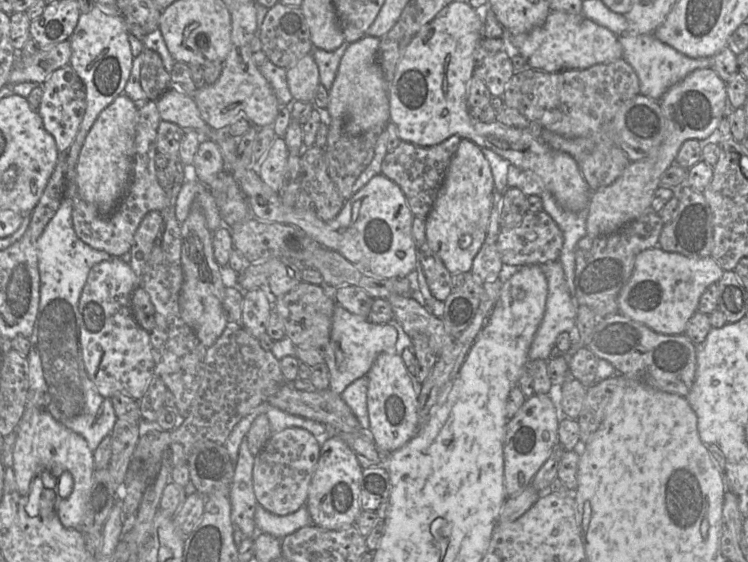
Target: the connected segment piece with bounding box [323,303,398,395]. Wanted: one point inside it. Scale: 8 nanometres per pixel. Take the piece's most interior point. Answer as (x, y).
(354, 344)

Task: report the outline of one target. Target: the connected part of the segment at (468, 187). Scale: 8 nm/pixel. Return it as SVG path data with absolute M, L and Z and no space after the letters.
M461 139L425 219L426 242L451 274L471 272L473 260L486 239L493 193L494 179L482 149L469 139Z

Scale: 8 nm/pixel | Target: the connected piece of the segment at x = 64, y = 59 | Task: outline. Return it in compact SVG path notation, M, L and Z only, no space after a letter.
M69 40L49 48L41 48L31 57L20 57L16 51L16 62L11 70L8 85L22 82L42 85L54 71L70 64L71 54Z

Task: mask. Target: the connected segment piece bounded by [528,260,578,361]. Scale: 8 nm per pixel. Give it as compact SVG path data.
M560 260L550 261L539 264L548 282L548 295L546 300L546 308L543 319L535 333L531 343L528 358L533 360L549 360L550 353L554 346L556 346L556 339L562 332L570 332L576 325L577 315L577 299L573 299L569 293L563 265Z

